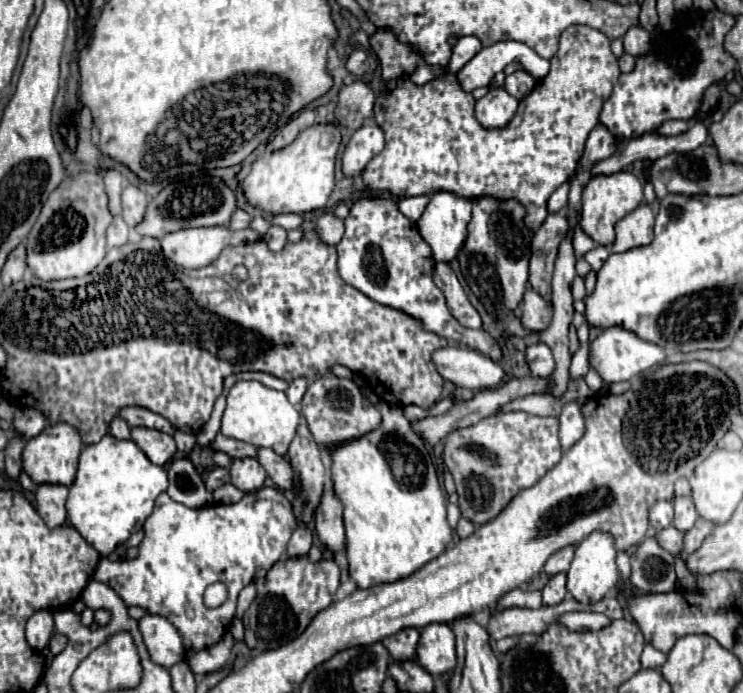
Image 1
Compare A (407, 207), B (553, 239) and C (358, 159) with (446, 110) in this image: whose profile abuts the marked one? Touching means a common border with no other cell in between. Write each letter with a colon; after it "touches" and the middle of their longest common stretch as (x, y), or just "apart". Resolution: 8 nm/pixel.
A: touches (405, 196)
B: touches (541, 223)
C: touches (383, 145)

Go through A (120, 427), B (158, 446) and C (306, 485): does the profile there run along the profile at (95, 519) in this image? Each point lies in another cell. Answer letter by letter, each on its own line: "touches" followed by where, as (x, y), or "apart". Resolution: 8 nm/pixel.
A: touches (118, 439)
B: touches (145, 453)
C: touches (153, 508)

